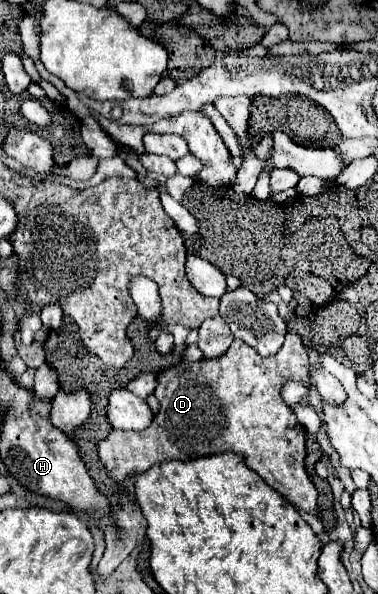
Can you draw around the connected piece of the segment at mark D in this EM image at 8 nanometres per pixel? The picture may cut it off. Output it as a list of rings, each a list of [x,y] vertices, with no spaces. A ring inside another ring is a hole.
[[[287,333],[279,353],[271,357],[261,357],[253,347],[235,339],[227,353],[217,359],[203,359],[197,363],[183,361],[183,369],[169,367],[159,371],[155,397],[161,403],[161,409],[153,417],[151,427],[137,433],[111,431],[105,439],[97,441],[99,461],[119,487],[115,491],[117,505],[109,503],[111,517],[115,521],[105,521],[107,549],[99,561],[97,575],[107,577],[113,573],[147,531],[141,507],[127,499],[123,481],[163,461],[187,461],[225,451],[239,453],[245,457],[247,467],[259,473],[269,487],[281,493],[295,507],[315,515],[317,490],[305,471],[305,431],[281,399],[285,377],[299,379],[309,385],[307,365],[309,357],[303,349],[301,337]]]

